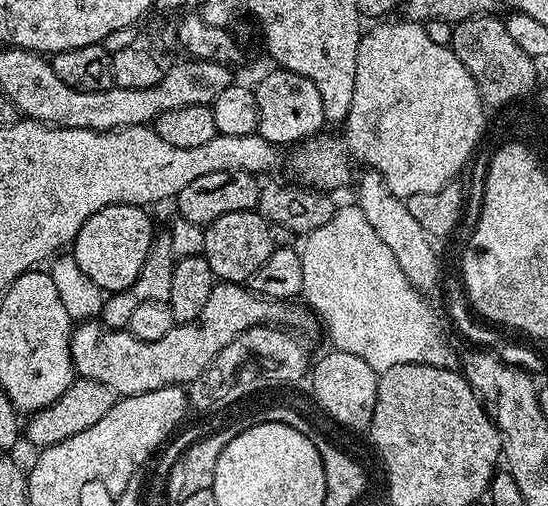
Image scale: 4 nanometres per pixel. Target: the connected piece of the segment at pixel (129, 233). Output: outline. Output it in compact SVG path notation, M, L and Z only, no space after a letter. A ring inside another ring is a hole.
M110 205L106 209L98 209L86 225L72 240L70 253L78 261L82 273L94 281L106 293L124 291L138 277L138 269L142 269L142 261L146 261L146 253L154 238L152 219L143 207L134 205Z

